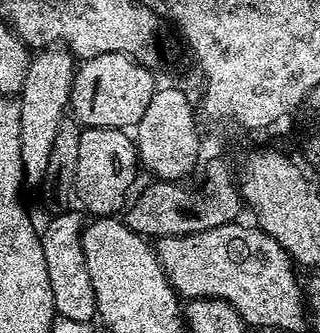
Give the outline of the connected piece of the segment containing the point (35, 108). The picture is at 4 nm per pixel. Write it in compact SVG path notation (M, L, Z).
M46 47L32 54L26 78L23 79L19 92L19 156L23 158L26 186L40 186L41 180L47 175L55 134L59 132L59 123L67 119L74 72L75 58L68 48Z

